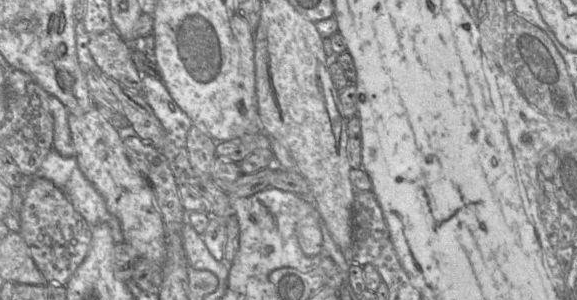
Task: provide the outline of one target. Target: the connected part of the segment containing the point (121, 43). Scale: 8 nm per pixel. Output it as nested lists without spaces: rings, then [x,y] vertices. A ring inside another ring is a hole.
[[[115,28],[91,35],[88,48],[102,73],[132,91],[142,93],[141,74],[131,57],[132,46],[120,36]]]

